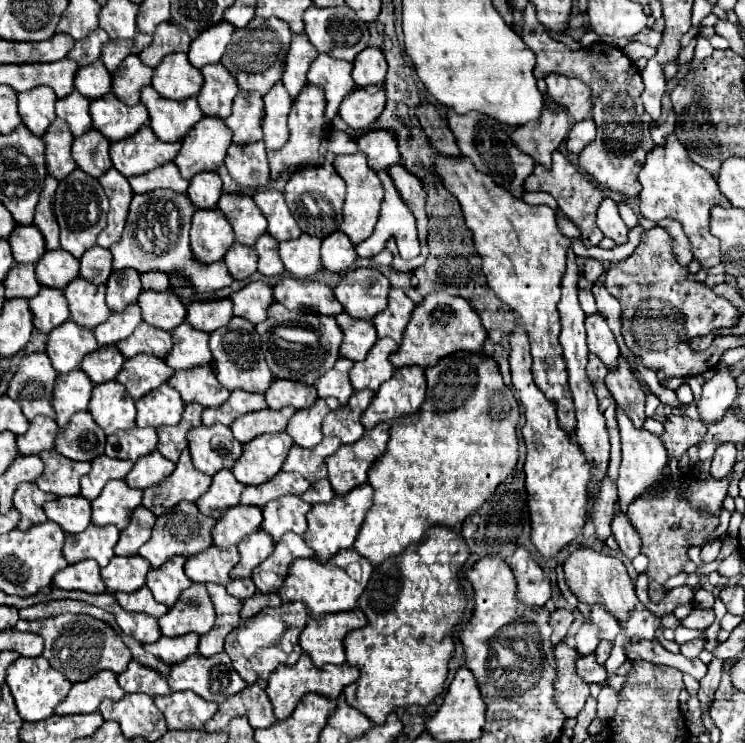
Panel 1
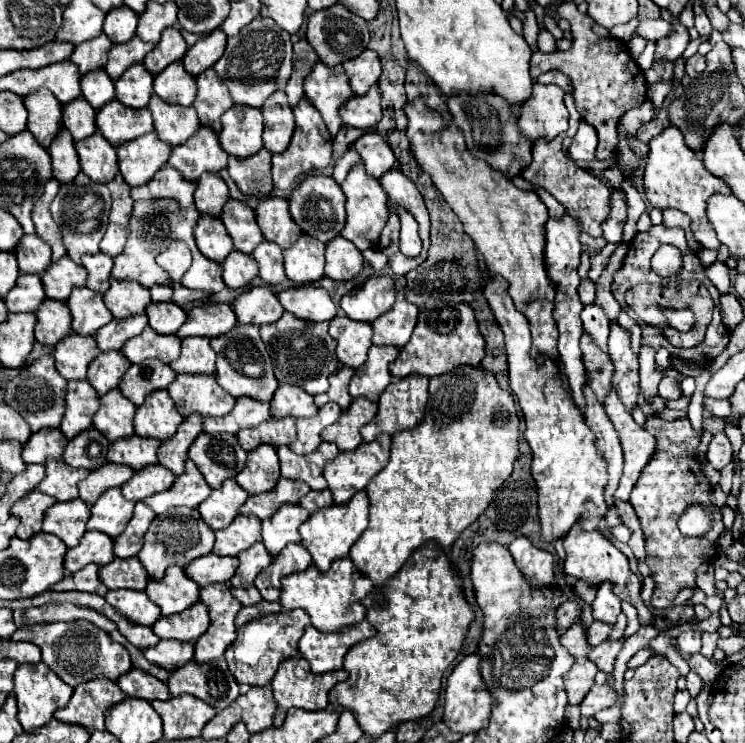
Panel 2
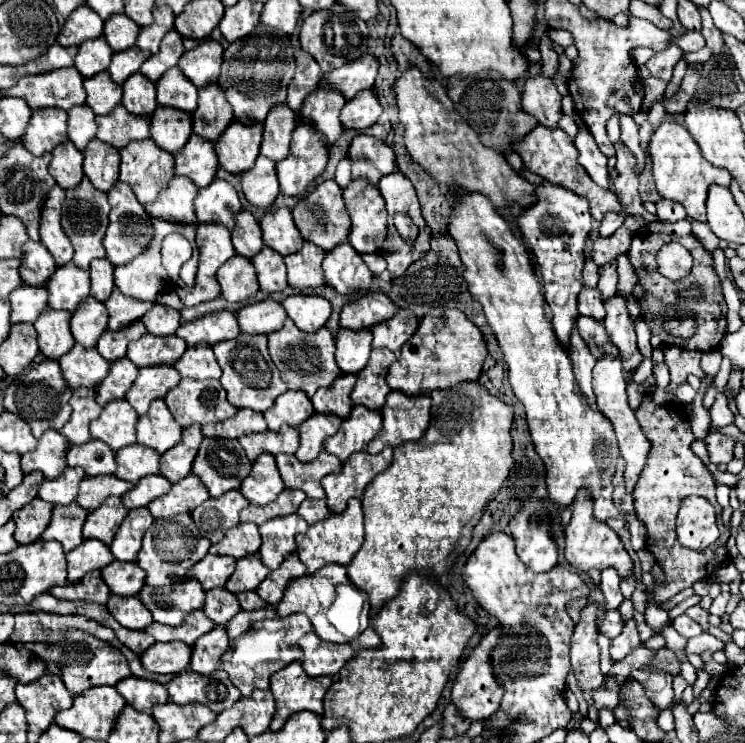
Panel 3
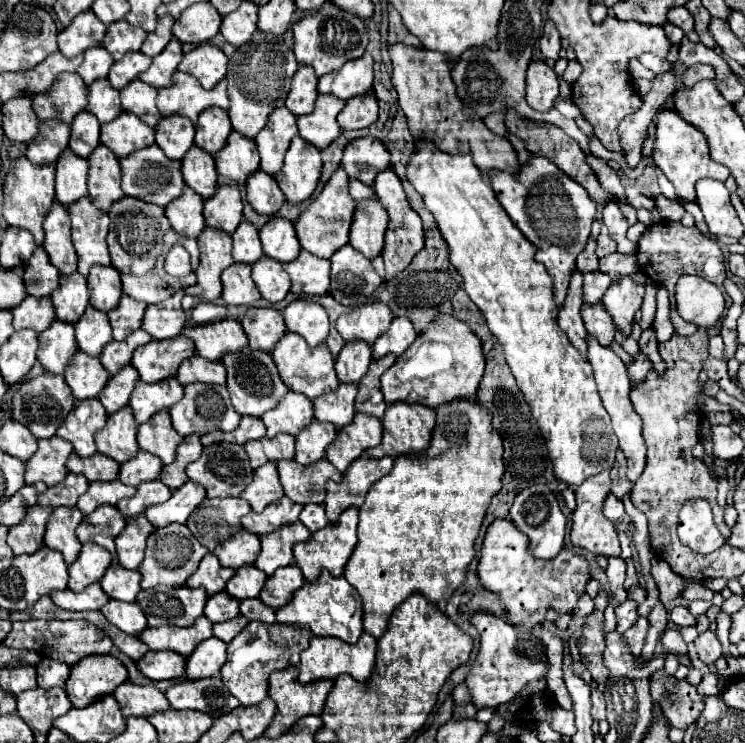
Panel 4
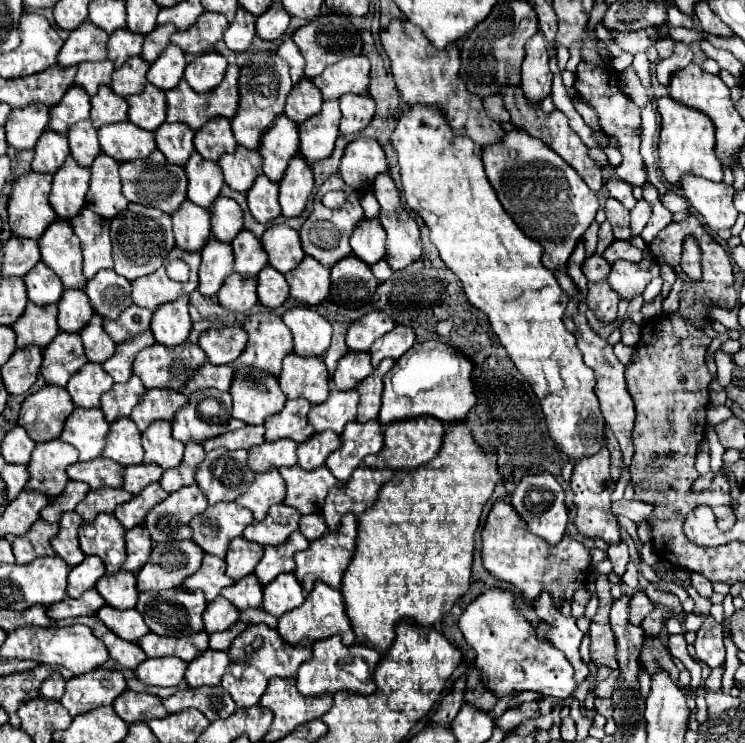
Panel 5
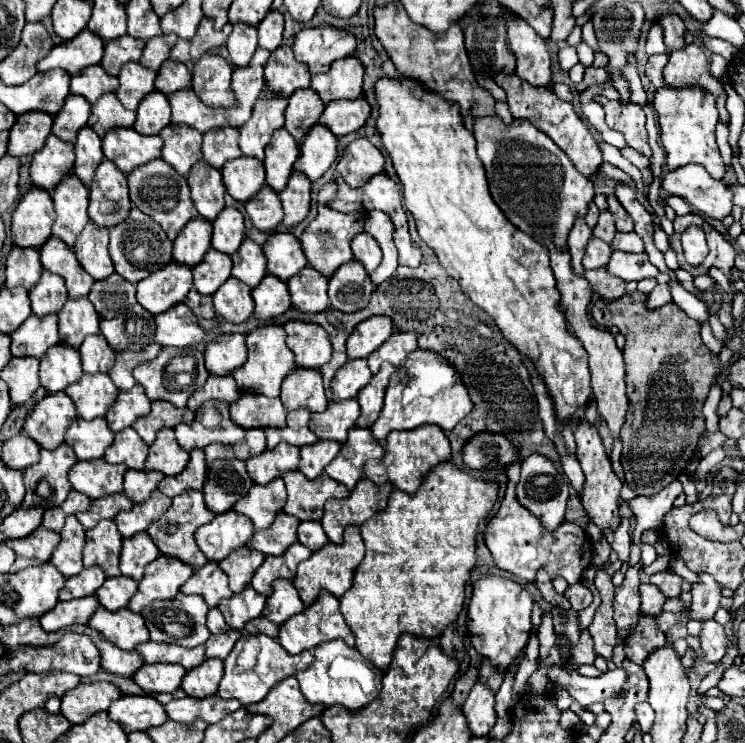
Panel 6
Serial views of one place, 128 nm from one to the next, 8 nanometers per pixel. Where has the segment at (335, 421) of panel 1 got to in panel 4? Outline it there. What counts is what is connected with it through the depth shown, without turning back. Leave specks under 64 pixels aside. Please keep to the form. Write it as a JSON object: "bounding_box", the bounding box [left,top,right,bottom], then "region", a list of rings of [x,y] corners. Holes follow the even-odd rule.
{"bounding_box":[326,412,382,470],"region":[[[356,412],[352,424],[338,430],[336,440],[326,448],[326,458],[340,470],[346,468],[360,458],[364,450],[370,446],[378,446],[382,440],[382,422],[376,416],[364,416]]]}

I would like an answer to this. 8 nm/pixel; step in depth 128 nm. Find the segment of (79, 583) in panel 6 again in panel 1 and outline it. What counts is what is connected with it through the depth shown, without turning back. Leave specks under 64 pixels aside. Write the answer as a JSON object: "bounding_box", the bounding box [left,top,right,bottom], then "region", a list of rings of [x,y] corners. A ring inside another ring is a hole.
{"bounding_box":[64,524,118,566],"region":[[[90,524],[80,534],[66,534],[64,540],[64,558],[68,564],[76,564],[82,560],[96,560],[100,566],[106,566],[114,558],[114,546],[118,542],[118,528],[94,528]]]}

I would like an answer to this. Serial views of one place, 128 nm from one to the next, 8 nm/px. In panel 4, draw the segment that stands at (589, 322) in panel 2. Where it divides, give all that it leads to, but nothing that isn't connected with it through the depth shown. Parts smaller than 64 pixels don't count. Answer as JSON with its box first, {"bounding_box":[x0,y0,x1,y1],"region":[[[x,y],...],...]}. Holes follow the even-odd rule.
{"bounding_box":[582,272,612,304],"region":[[[602,272],[584,274],[584,286],[582,286],[584,304],[598,304],[610,284],[612,284],[610,276],[606,276]]]}

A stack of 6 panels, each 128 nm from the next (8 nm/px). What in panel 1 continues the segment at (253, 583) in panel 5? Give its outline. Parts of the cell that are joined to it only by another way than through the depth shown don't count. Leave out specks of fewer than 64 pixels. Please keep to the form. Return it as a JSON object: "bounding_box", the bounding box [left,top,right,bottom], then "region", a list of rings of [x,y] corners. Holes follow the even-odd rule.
{"bounding_box":[232,532,274,578],"region":[[[252,532],[246,536],[244,542],[238,544],[240,548],[240,562],[232,568],[232,578],[250,578],[252,570],[262,564],[274,550],[274,540],[264,532]]]}

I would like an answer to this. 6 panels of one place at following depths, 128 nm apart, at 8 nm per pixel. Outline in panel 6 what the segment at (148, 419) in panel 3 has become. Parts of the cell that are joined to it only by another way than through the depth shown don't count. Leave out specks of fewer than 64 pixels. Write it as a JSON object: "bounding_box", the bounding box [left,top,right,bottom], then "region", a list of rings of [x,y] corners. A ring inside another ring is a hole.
{"bounding_box":[144,428,190,476],"region":[[[162,428],[156,434],[156,440],[150,444],[148,458],[144,462],[144,470],[158,470],[166,476],[180,474],[190,460],[190,454],[180,448],[170,428]]]}

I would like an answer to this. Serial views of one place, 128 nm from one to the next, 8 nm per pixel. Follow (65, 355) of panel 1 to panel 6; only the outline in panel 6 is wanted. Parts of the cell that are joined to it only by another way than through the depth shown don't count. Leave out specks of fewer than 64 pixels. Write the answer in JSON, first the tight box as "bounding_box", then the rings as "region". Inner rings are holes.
{"bounding_box":[64,372,118,420],"region":[[[102,372],[100,376],[82,374],[82,378],[76,384],[70,384],[64,392],[72,398],[78,414],[84,420],[106,416],[108,408],[114,404],[118,396],[118,388],[112,384],[110,376]]]}

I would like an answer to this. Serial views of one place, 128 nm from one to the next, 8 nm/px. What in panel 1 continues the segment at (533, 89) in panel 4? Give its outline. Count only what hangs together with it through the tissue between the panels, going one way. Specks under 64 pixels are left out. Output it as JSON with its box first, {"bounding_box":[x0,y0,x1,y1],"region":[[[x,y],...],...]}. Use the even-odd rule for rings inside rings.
{"bounding_box":[510,106,570,168],"region":[[[546,106],[542,110],[542,120],[538,124],[520,126],[510,134],[510,140],[516,148],[534,158],[534,162],[544,168],[552,166],[552,152],[558,150],[562,140],[570,130],[566,112],[550,112]]]}

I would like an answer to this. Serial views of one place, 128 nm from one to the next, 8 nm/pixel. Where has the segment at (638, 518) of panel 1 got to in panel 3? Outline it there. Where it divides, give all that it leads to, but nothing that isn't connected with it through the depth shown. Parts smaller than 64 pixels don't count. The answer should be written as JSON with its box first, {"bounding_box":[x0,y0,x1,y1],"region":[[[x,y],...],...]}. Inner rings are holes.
{"bounding_box":[634,346,728,604],"region":[[[666,346],[664,348],[664,362],[670,368],[670,386],[664,390],[656,390],[652,396],[644,396],[640,408],[636,410],[636,418],[640,422],[642,432],[646,438],[652,442],[650,456],[646,460],[644,472],[640,474],[640,480],[634,488],[634,506],[636,506],[636,516],[646,528],[646,548],[654,554],[656,562],[660,564],[664,572],[664,584],[654,584],[654,602],[662,604],[676,596],[680,590],[692,586],[698,580],[704,580],[710,576],[722,562],[728,560],[726,552],[726,540],[728,540],[728,530],[722,524],[722,506],[716,502],[716,482],[706,470],[704,462],[690,450],[690,444],[694,440],[694,434],[690,430],[690,424],[668,404],[668,394],[686,382],[690,374],[704,378],[704,370],[700,368],[700,352],[688,352],[676,346]],[[692,494],[704,496],[714,508],[718,516],[718,528],[720,528],[720,538],[712,546],[712,550],[696,552],[678,544],[676,540],[676,514],[680,508],[680,502]]]}

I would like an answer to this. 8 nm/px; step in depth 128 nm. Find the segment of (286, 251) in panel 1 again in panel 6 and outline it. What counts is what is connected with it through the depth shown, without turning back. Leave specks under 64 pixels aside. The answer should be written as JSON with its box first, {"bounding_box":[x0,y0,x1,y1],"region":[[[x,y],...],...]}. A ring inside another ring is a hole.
{"bounding_box":[288,266,328,314],"region":[[[304,266],[296,276],[288,280],[292,304],[306,312],[318,314],[326,310],[328,304],[328,278],[316,272],[312,266]]]}

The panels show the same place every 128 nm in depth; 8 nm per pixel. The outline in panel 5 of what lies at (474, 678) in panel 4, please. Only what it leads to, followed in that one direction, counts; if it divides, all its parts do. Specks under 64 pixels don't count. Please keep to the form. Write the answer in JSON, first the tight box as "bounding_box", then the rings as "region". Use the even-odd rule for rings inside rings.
{"bounding_box":[460,590,576,698],"region":[[[488,590],[478,596],[460,616],[460,630],[466,642],[476,650],[476,668],[482,672],[482,684],[496,698],[518,692],[540,692],[544,696],[566,698],[576,690],[572,666],[550,642],[538,640],[536,628],[528,624],[514,608],[514,596],[504,590]]]}

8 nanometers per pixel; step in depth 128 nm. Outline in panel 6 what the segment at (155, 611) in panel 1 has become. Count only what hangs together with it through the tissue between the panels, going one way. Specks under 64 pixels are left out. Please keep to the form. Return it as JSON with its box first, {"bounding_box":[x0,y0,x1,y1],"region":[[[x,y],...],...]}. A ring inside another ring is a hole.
{"bounding_box":[88,606,150,650],"region":[[[100,606],[94,612],[94,616],[90,618],[88,626],[98,630],[100,634],[104,634],[106,640],[110,640],[112,644],[116,644],[118,648],[124,648],[124,650],[132,650],[140,642],[150,640],[144,618],[136,612],[132,612],[130,608],[108,612]]]}

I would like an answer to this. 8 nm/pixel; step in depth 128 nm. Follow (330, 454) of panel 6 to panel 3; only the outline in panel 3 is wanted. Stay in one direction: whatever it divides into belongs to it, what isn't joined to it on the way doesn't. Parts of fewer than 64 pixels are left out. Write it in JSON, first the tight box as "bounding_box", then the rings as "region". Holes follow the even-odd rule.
{"bounding_box":[296,414,342,462],"region":[[[314,414],[312,420],[306,420],[300,424],[300,446],[296,450],[296,458],[302,462],[314,460],[320,450],[324,448],[324,440],[336,432],[336,428],[342,424],[338,416],[324,416],[324,414]]]}

